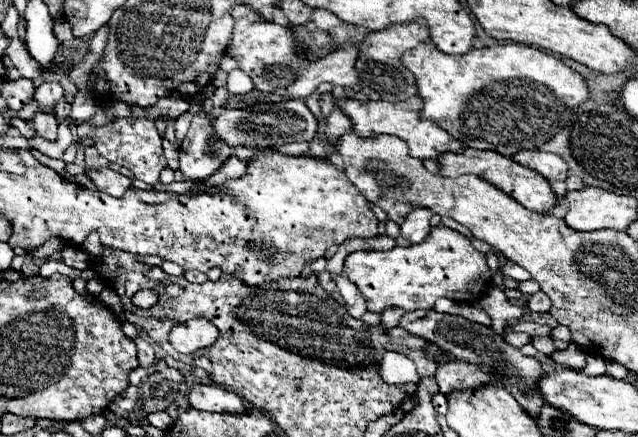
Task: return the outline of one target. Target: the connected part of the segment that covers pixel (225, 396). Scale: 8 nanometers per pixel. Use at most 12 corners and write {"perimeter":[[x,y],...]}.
{"perimeter":[[195,384],[191,408],[205,412],[245,412],[237,394],[213,384]]}

